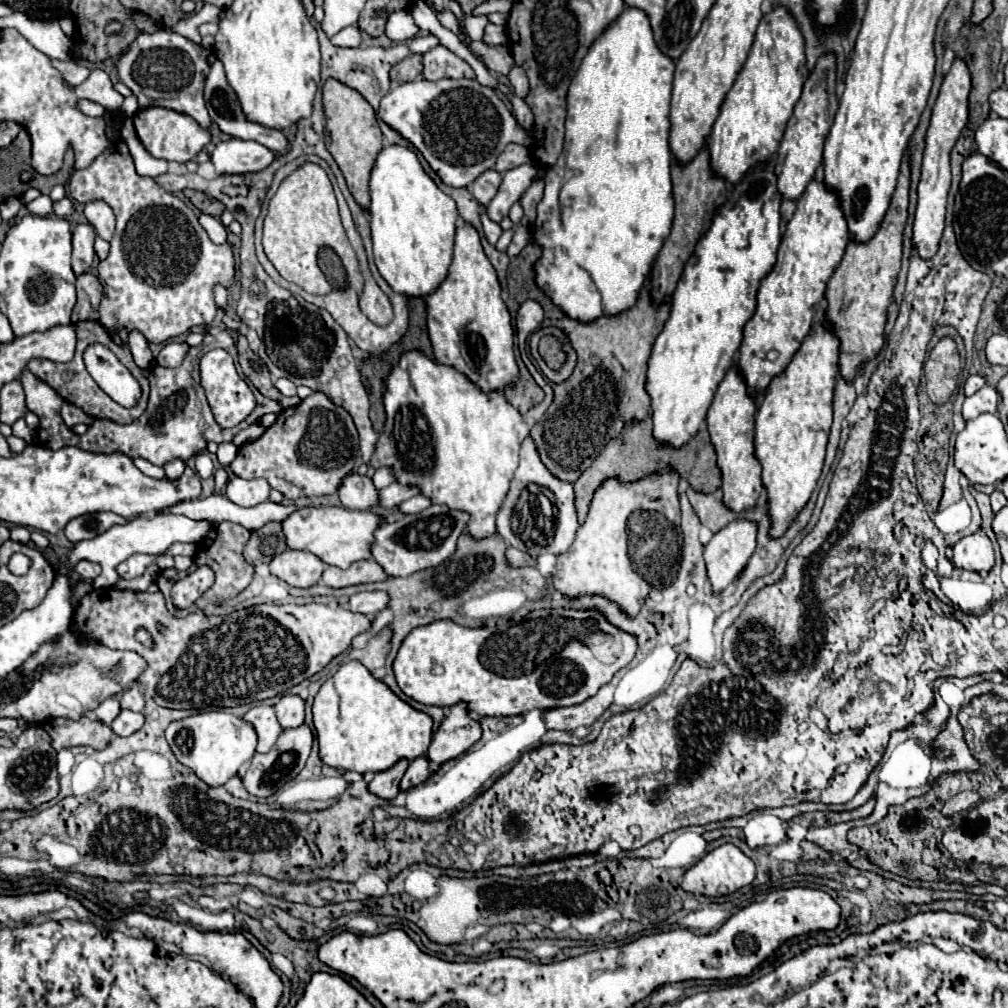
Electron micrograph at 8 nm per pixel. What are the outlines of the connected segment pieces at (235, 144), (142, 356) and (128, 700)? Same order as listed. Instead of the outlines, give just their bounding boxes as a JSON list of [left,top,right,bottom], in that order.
[[210,138,274,174],[128,332,154,370],[120,688,146,710]]

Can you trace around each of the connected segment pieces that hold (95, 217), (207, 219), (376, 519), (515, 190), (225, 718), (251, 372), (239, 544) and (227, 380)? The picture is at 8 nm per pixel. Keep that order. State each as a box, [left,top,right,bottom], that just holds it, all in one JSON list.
[[84,200,116,240],[200,214,226,244],[282,506,384,568],[486,164,538,222],[166,710,256,786],[236,334,300,408],[194,522,254,604],[200,349,256,428]]

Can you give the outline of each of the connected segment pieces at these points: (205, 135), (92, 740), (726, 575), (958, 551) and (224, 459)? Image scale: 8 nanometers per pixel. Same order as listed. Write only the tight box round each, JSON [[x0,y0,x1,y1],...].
[[134,108,210,162],[42,716,112,750],[704,518,758,592],[952,530,994,572],[216,442,238,466]]

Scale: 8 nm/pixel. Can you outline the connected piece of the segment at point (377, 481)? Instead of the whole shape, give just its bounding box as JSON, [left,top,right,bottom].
[372,466,394,490]

